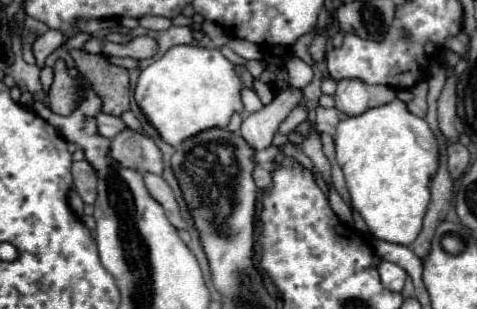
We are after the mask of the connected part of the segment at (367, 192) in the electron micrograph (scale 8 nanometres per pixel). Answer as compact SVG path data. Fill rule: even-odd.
M393 99L385 105L367 109L357 117L345 117L337 125L335 133L337 163L343 169L347 191L351 195L353 211L357 211L367 223L369 231L383 241L411 245L423 223L423 215L431 201L431 179L439 169L439 143L431 133L425 119L413 115L401 99Z

